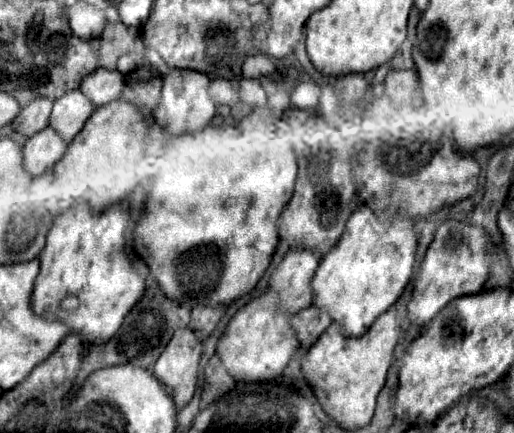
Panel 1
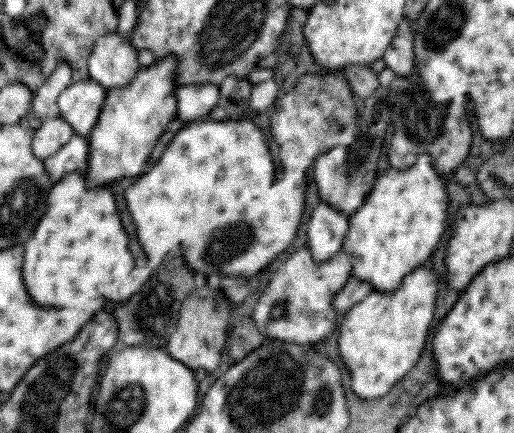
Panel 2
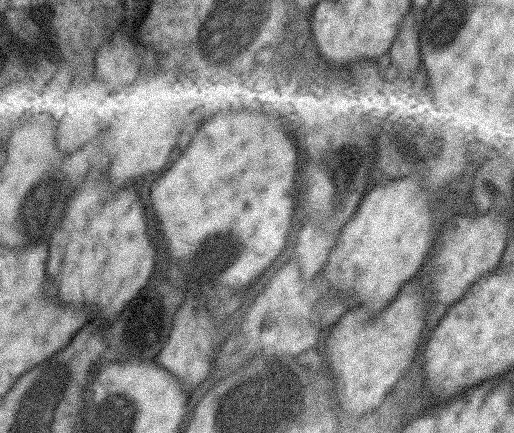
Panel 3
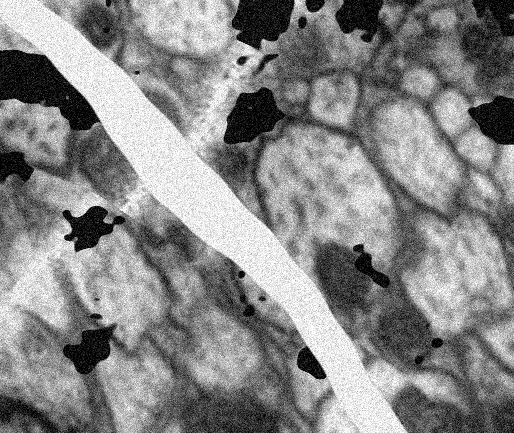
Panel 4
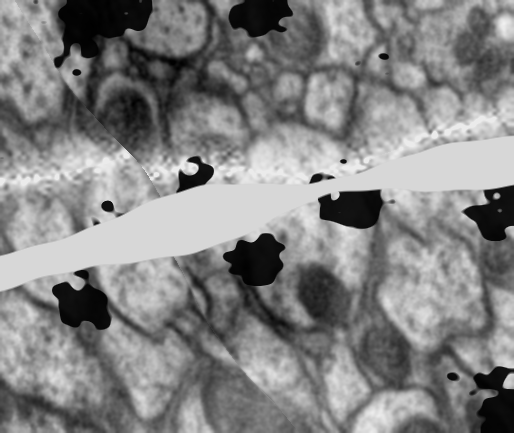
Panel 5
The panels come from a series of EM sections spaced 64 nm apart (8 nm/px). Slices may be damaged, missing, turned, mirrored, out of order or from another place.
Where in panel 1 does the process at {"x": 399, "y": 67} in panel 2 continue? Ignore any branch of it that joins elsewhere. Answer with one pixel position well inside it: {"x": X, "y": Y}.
{"x": 399, "y": 85}

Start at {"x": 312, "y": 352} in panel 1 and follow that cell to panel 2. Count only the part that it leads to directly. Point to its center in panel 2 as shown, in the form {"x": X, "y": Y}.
{"x": 381, "y": 339}

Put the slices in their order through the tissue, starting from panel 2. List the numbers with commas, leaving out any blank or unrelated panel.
2, 3, 5, 4, 1

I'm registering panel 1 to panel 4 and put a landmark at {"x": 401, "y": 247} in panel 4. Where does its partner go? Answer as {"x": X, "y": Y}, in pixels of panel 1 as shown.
{"x": 146, "y": 242}

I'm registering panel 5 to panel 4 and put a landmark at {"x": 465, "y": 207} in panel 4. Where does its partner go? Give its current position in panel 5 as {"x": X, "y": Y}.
{"x": 448, "y": 236}

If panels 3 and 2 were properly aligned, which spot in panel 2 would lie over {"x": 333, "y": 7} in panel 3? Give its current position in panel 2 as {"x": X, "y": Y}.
{"x": 327, "y": 16}

